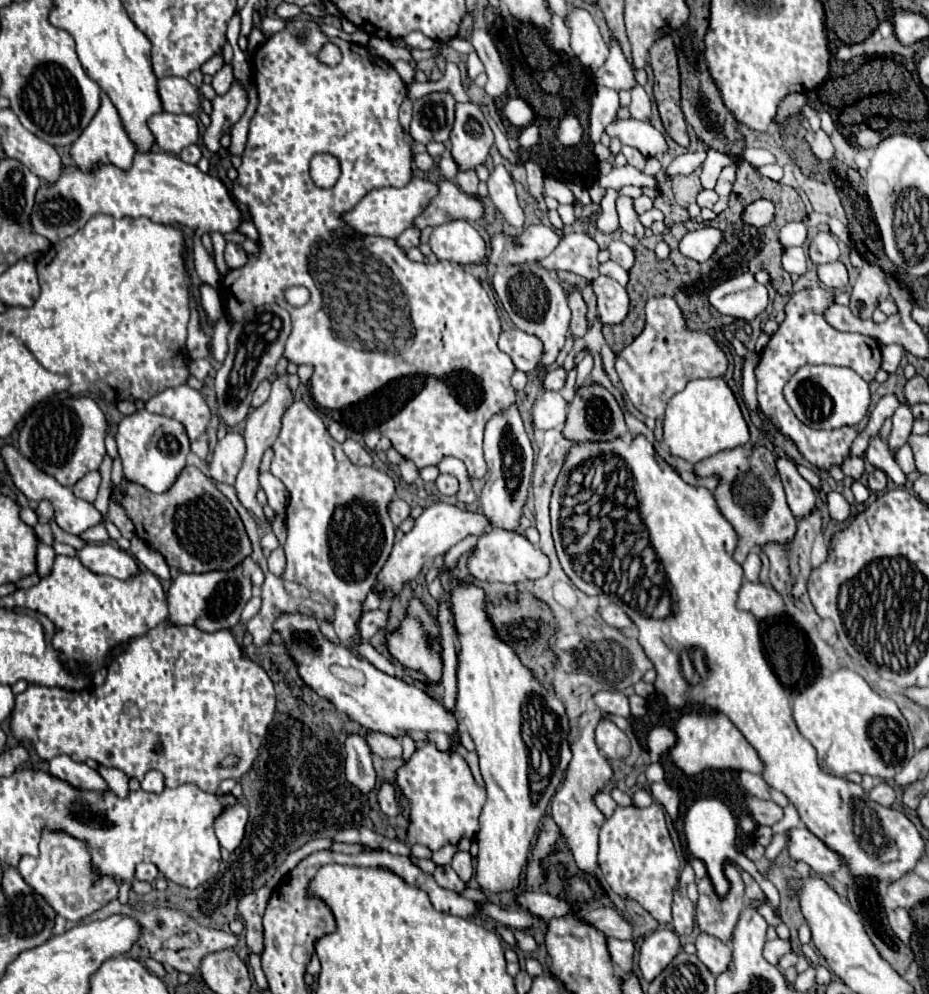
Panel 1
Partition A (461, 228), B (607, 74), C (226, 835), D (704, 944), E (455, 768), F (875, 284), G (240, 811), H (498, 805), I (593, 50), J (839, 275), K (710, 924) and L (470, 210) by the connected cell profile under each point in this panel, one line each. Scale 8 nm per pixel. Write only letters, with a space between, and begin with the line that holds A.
A
B
C G
D
E
F
H
I
J
K
L

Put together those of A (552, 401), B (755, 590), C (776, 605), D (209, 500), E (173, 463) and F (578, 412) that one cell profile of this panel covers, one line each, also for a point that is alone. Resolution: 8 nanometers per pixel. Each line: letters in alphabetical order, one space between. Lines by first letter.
A
B C
D
E
F

